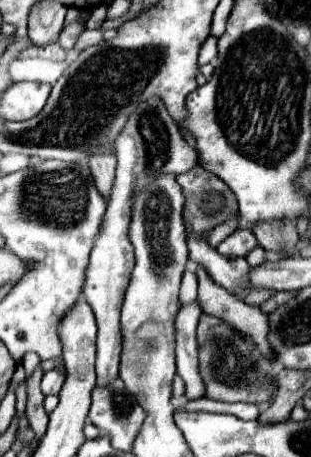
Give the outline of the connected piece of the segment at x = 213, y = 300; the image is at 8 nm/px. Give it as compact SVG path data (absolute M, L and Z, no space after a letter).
M197 265L197 277L199 277L199 303L203 307L203 313L211 313L235 325L239 331L243 331L247 337L255 341L259 353L265 359L275 361L273 349L267 341L269 317L259 307L251 307L235 299L223 287L215 285L215 281L209 277L203 265Z

